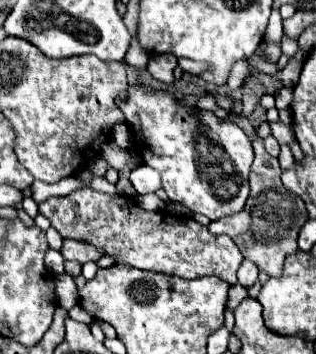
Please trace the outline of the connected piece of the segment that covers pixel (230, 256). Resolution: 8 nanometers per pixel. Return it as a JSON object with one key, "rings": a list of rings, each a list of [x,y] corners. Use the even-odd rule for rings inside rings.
{"rings":[[[77,189],[75,193],[67,197],[51,197],[43,203],[39,203],[39,213],[43,213],[51,225],[61,233],[63,239],[79,239],[79,241],[89,241],[95,247],[103,247],[107,255],[113,255],[119,263],[133,265],[137,269],[147,269],[147,271],[159,271],[165,275],[177,275],[183,279],[197,279],[205,275],[217,275],[225,283],[235,285],[237,283],[237,269],[243,261],[241,251],[229,239],[227,235],[211,235],[205,225],[199,225],[195,219],[185,219],[177,215],[169,215],[163,211],[145,211],[139,209],[133,199],[121,197],[121,195],[105,195],[95,189]]]}

